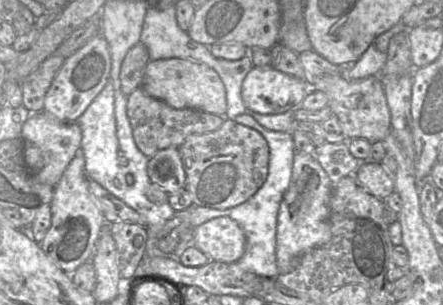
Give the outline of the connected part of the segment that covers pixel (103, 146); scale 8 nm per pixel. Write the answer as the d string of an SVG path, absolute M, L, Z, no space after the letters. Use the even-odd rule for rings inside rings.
M111 78L103 90L93 99L86 110L76 120L79 125L81 137L81 150L85 160L85 172L88 179L99 183L103 188L120 200L125 200L129 206L132 197L130 186L137 190L137 196L143 196L148 200L146 191L150 185L147 174L148 158L137 148L130 122L127 116L127 97L121 91L120 78L111 81ZM121 150L127 158L127 165L119 164L117 152ZM130 174L134 177L132 185L127 184L126 176Z

